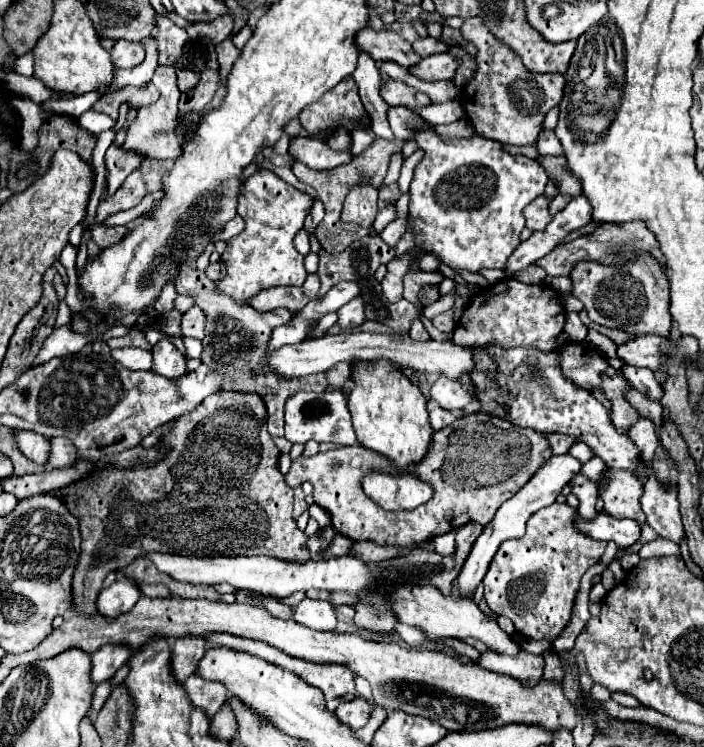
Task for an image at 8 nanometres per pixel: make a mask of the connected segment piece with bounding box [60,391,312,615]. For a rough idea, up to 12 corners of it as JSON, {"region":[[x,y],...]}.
{"region":[[258,393],[60,491],[74,607],[136,557],[306,563]]}

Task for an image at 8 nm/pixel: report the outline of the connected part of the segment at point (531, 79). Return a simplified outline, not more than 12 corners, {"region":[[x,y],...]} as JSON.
{"region":[[482,17],[458,97],[476,135],[534,145],[564,75],[528,71]]}

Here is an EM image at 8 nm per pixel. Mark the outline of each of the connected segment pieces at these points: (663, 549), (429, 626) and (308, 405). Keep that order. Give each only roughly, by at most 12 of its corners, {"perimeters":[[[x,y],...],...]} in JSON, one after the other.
{"perimeters":[[[659,537],[640,549],[640,557],[681,556],[678,544]],[[402,587],[398,621],[436,637],[474,637],[522,651],[474,601],[434,587]],[[344,391],[292,395],[290,443],[356,445]]]}

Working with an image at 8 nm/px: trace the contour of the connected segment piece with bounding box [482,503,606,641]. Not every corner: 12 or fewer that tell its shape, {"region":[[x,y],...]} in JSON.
{"region":[[568,503],[528,519],[484,577],[484,599],[528,639],[554,641],[606,543]]}

